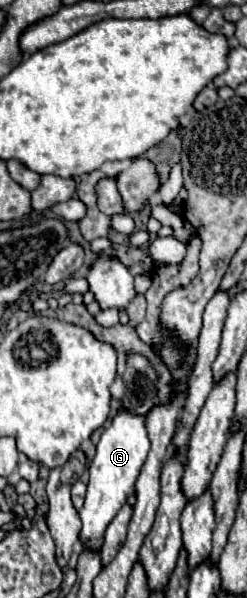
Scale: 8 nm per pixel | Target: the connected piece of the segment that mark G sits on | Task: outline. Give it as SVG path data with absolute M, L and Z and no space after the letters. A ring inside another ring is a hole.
M120 410L118 416L112 420L112 426L104 430L98 446L96 446L96 456L90 464L90 482L88 482L88 492L86 492L86 502L82 510L78 510L78 516L82 520L82 530L80 530L80 540L84 548L88 550L100 550L104 542L104 532L108 524L112 522L114 514L126 504L128 496L134 492L134 482L140 474L142 464L146 462L146 454L150 450L150 440L146 434L144 426L146 418L136 416L132 412Z

